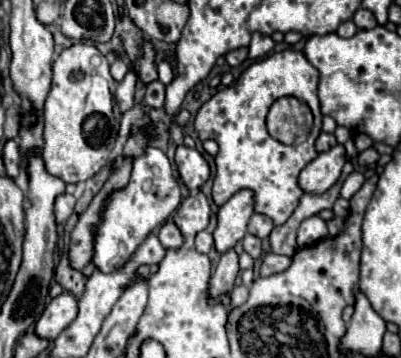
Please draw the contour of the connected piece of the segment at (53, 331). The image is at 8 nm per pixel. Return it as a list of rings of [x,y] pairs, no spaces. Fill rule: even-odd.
[[[68,292],[60,294],[60,296],[52,298],[52,302],[46,306],[40,320],[36,322],[34,332],[36,332],[36,336],[40,336],[44,340],[54,340],[64,328],[68,328],[72,324],[76,314],[78,314],[76,298]]]

